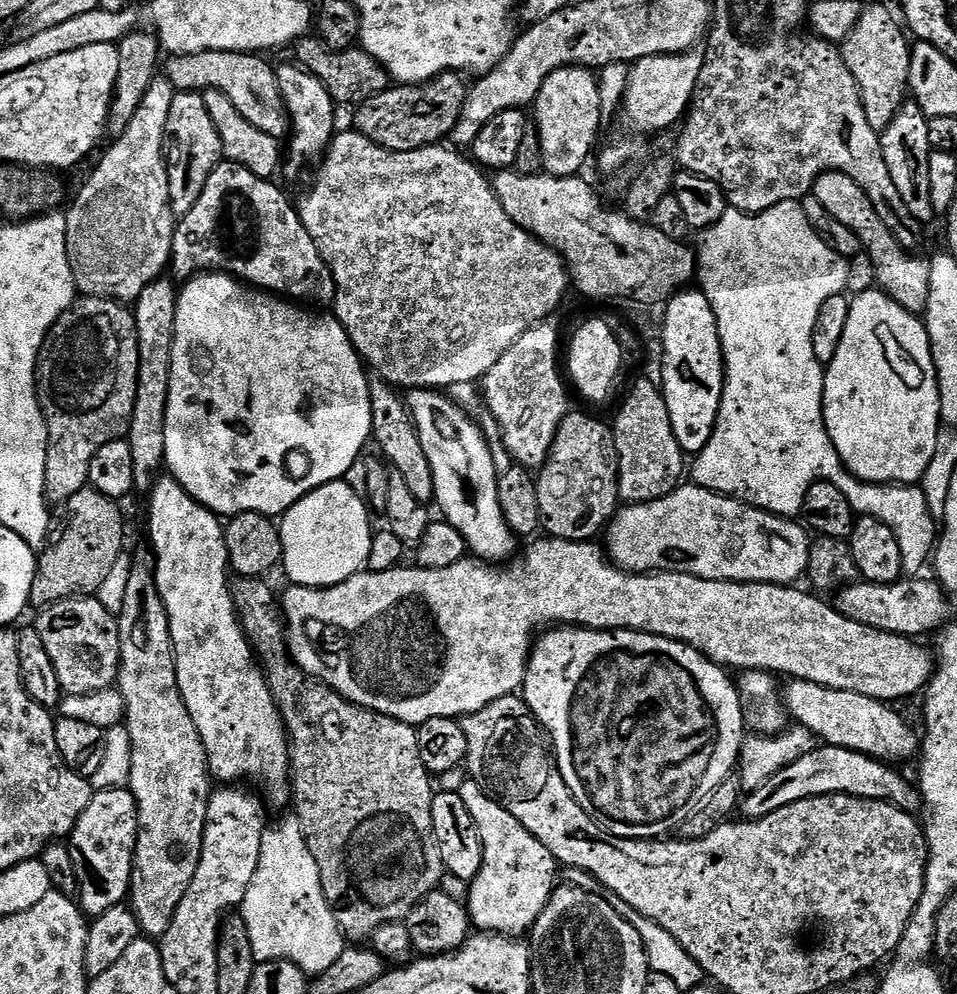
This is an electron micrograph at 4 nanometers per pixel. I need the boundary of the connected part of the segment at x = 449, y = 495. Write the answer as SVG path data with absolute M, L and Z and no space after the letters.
M414 388L407 393L406 403L430 462L436 491L434 504L440 507L439 515L462 534L475 559L485 562L513 559L518 537L510 530L498 502L498 477L489 437L484 437L479 426L443 391Z

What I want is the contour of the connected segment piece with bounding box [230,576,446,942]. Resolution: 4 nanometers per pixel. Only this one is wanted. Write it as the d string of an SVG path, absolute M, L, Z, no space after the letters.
M255 576L233 579L232 601L288 730L290 800L293 805L296 803L295 819L300 821L308 849L318 862L324 893L341 932L349 941L364 942L378 926L407 918L419 900L441 887L440 879L446 876L434 834L434 780L420 757L417 729L413 725L352 704L329 684L306 674L292 661L285 639L284 613L268 582Z

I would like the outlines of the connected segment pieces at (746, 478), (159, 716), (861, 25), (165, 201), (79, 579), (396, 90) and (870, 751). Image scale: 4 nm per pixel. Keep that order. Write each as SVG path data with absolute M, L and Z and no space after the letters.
M787 200L778 206L774 206L765 212L738 212L729 210L718 218L714 226L703 229L699 233L700 248L695 249L696 263L698 265L698 288L706 294L710 306L714 310L714 318L718 322L718 338L722 342L722 354L724 355L724 393L722 402L718 410L718 418L714 426L714 434L710 434L710 442L700 452L695 453L693 462L690 464L691 483L697 484L700 488L705 488L711 492L717 492L719 496L730 496L734 500L741 500L742 503L750 505L752 508L761 508L763 512L773 512L775 516L786 516L796 518L804 511L804 499L806 490L817 480L828 480L850 502L853 513L860 516L873 516L878 518L878 522L886 522L890 530L894 530L894 538L898 538L898 550L902 550L903 575L908 578L916 578L921 575L924 567L929 567L930 561L934 556L934 549L938 539L938 520L932 515L930 506L926 502L926 494L915 484L869 484L853 476L848 471L847 466L842 462L838 450L834 450L834 442L830 442L830 434L826 430L824 421L824 373L825 365L814 358L814 322L818 322L818 310L822 310L822 302L826 298L834 298L841 295L847 286L847 270L849 261L843 256L839 256L834 249L824 241L823 235L819 231L812 229L812 224L808 221L808 216L804 213L803 203L795 200Z
M148 546L133 551L131 555L132 569L126 587L125 605L118 610L120 625L118 687L126 702L124 719L132 743L130 778L127 787L136 800L138 818L136 852L132 855L130 907L136 916L139 931L145 937L159 938L166 934L190 882L194 882L194 870L198 870L198 862L202 858L208 799L213 794L214 784L210 779L208 755L204 743L194 726L194 718L190 718L190 710L178 686L172 627L168 625L168 611L156 585L156 557Z
M872 4L869 8L867 5L861 11L860 21L856 23L854 30L850 30L850 34L842 42L844 61L860 87L860 101L862 110L866 110L866 122L870 122L873 130L879 133L884 132L890 122L894 122L898 110L909 95L912 44L898 16L897 20L886 5Z
M167 78L152 81L150 90L142 98L142 106L130 118L130 126L115 137L108 153L96 164L92 177L80 188L72 209L67 209L66 238L68 257L76 287L84 296L106 296L109 300L134 302L150 282L161 279L172 260L172 239L176 233L178 217L170 202L170 182L166 159L166 122L170 116L170 102L174 102L177 89Z
M91 486L63 501L64 513L57 524L55 521L50 532L52 541L39 553L36 562L31 599L33 605L47 606L60 600L92 596L98 592L113 569L114 562L126 550L124 512L120 507L117 501L103 496Z
M443 72L424 84L401 84L389 86L382 94L374 94L374 98L365 100L355 109L355 131L360 132L366 138L370 138L378 146L388 148L392 152L409 152L419 148L430 148L441 143L440 140L449 137L462 114L462 106L468 98L469 85L464 85L465 77L454 72Z
M792 680L789 688L783 689L784 707L788 710L788 715L799 727L810 730L813 737L820 736L825 745L833 748L845 748L861 752L867 756L873 756L875 760L885 762L900 762L896 760L908 760L912 755L919 753L922 748L922 740L916 732L895 712L895 707L889 706L885 701L875 700L866 694L854 694L850 690L834 690L824 688L820 684L815 684L809 680Z

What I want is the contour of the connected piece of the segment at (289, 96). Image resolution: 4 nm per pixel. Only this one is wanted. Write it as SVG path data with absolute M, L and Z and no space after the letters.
M289 62L279 65L276 68L276 77L290 117L290 135L286 140L286 168L292 172L300 172L307 164L315 165L332 143L333 135L338 128L335 116L338 108L320 79L299 64Z

